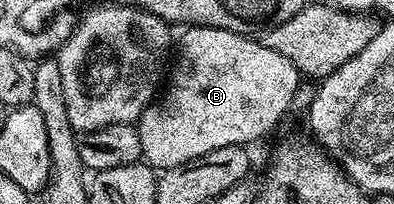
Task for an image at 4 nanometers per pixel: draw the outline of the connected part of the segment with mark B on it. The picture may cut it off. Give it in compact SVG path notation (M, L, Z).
M190 26L183 32L186 33L182 36L182 45L176 48L178 65L174 68L166 97L150 103L136 123L142 160L155 170L179 168L212 150L250 146L253 140L260 139L281 122L298 92L300 74L296 66L292 66L284 54L264 46L261 39L223 28L201 26Z

